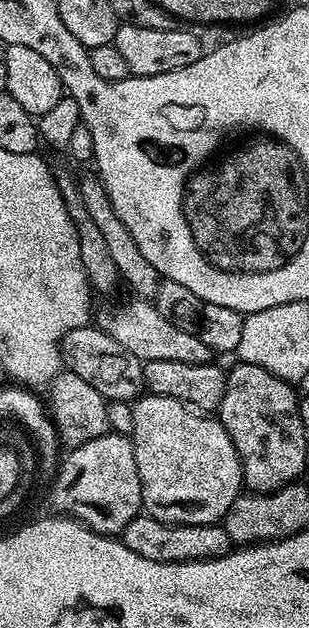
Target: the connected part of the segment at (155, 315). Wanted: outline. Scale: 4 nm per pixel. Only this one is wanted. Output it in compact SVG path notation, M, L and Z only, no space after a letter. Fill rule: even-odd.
M127 298L124 304L119 304L116 308L107 308L103 313L98 313L98 327L113 338L113 342L121 342L129 354L137 354L137 358L144 362L193 362L194 364L212 363L213 353L205 342L201 342L198 332L181 330L178 326L173 326L161 310L157 310L154 303L149 300L138 298Z

